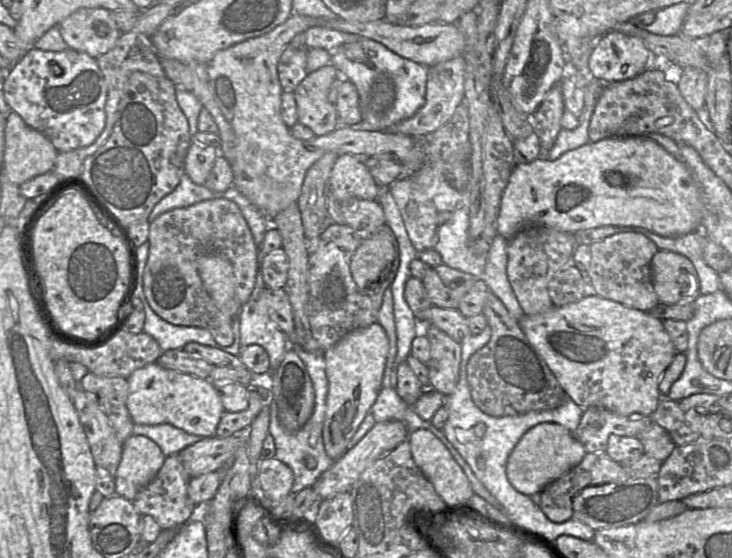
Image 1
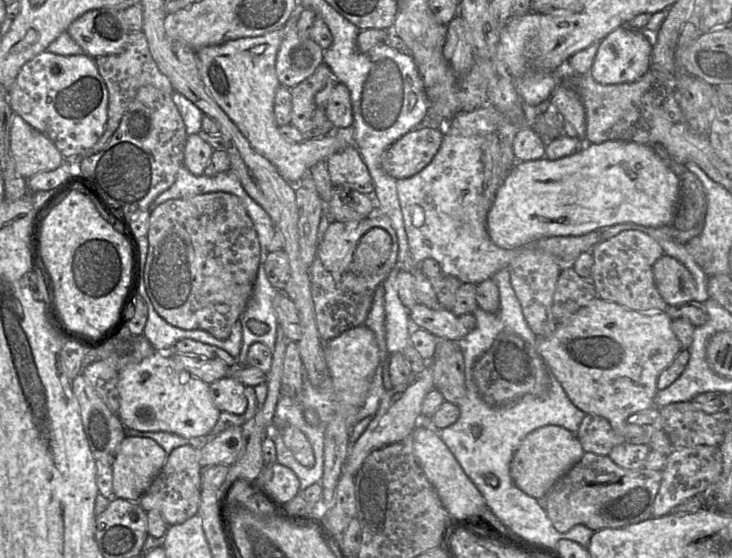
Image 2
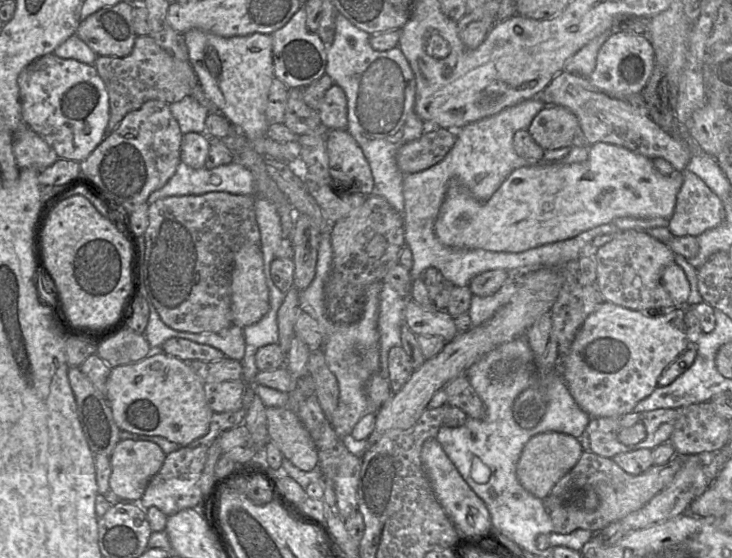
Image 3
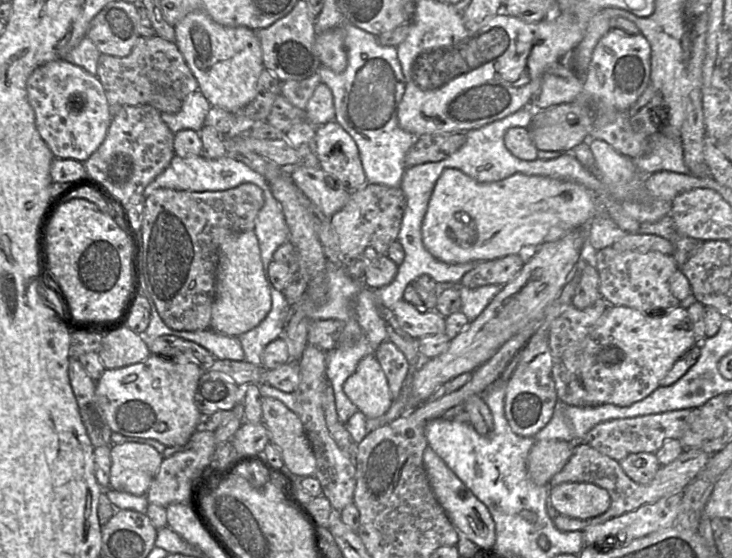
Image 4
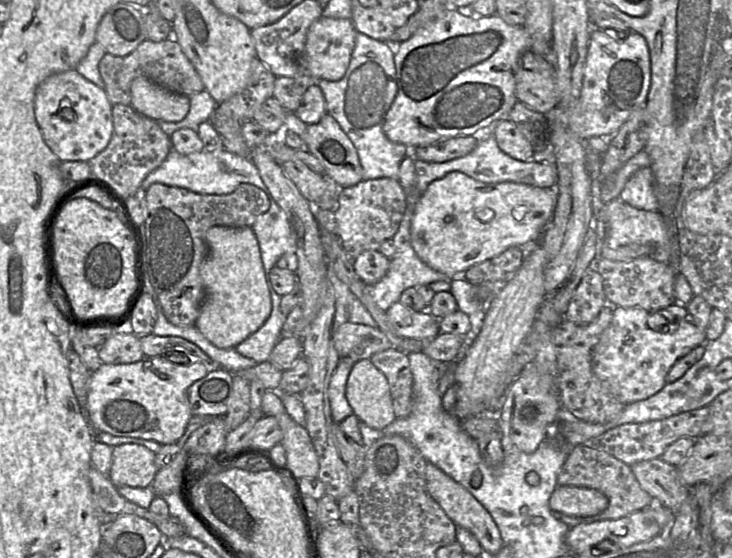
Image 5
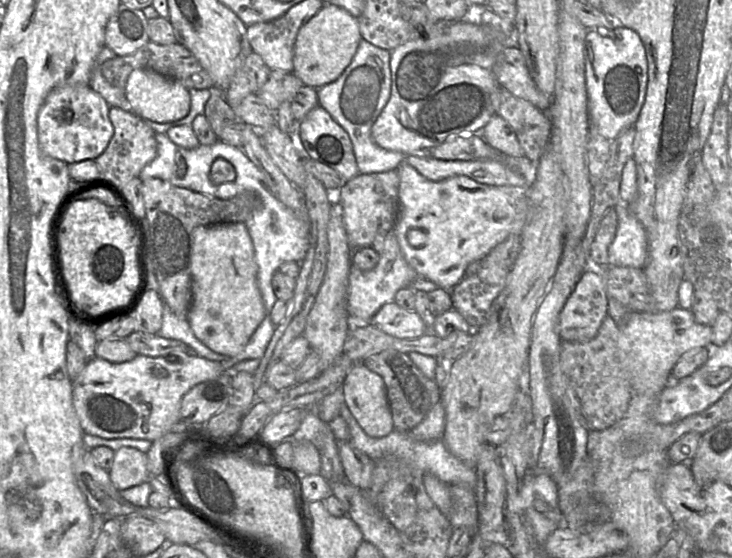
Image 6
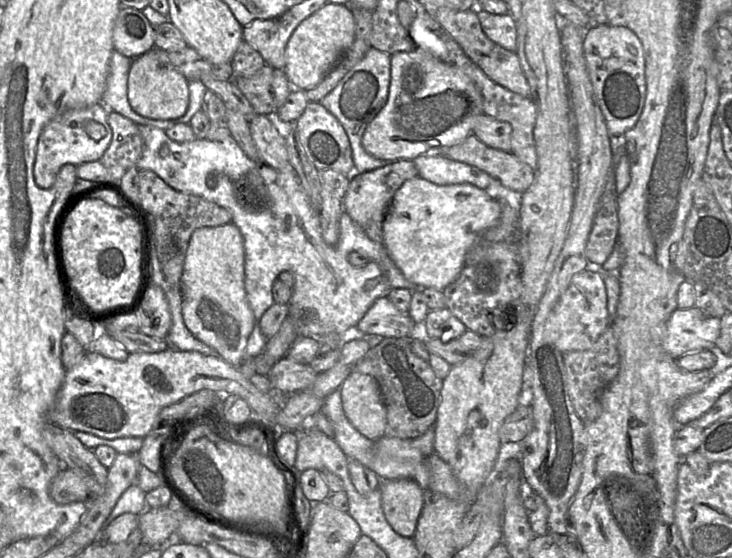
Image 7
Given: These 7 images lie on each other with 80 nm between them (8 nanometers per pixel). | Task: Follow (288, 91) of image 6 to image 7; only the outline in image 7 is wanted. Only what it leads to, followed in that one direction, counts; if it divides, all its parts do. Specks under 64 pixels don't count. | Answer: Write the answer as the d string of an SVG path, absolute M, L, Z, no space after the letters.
M264 65L254 75L235 78L233 82L245 95L256 114L268 116L274 111L272 95L273 67Z

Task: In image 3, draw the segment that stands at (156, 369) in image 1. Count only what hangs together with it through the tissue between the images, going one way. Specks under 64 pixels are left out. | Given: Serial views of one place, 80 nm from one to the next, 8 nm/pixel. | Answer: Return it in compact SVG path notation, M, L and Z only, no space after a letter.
M151 348L148 357L143 360L111 368L105 397L120 430L161 436L182 447L207 433L214 413L207 404L203 380L192 370L188 362L167 355L161 349Z

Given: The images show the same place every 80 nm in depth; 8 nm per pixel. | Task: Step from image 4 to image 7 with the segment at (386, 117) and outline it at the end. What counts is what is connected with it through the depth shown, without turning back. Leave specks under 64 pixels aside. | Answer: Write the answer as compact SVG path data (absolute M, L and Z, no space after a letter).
M371 46L362 60L320 101L344 127L352 149L354 172L358 174L390 163L372 156L362 146L362 137L366 128L386 104L390 81L391 55Z

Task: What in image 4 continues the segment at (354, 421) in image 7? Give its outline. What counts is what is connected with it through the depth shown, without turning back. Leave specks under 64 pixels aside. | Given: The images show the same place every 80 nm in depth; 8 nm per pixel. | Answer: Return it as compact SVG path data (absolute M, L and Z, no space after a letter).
M374 355L365 356L346 380L344 393L366 418L379 418L391 407L387 378Z

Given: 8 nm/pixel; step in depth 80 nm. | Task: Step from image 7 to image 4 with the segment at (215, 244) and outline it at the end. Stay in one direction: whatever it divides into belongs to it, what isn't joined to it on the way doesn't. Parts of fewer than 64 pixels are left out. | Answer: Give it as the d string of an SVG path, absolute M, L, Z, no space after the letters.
M221 227L212 229L212 237L218 245L219 262L209 329L239 337L258 326L272 308L258 239L254 231L234 232Z

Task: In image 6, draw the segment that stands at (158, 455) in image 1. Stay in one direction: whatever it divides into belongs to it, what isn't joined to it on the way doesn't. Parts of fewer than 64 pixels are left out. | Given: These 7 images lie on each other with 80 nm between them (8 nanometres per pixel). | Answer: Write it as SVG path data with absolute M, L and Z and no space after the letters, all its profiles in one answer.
M122 447L114 452L109 476L117 490L121 491L144 482L151 475L147 469L147 454L132 447Z

